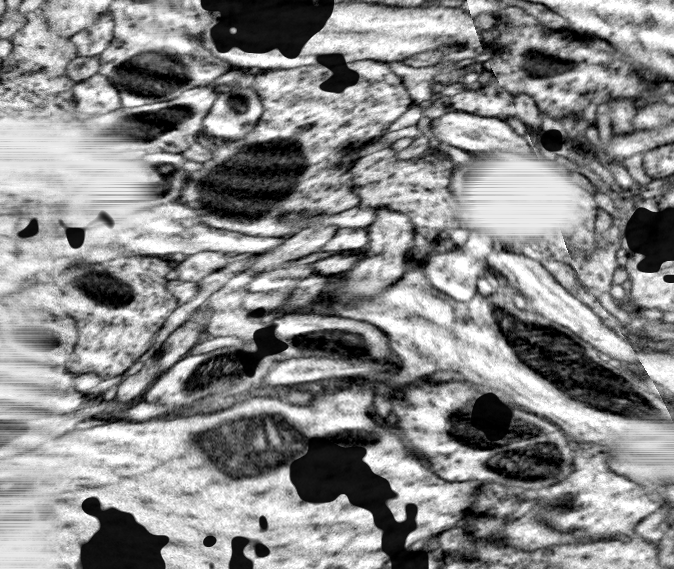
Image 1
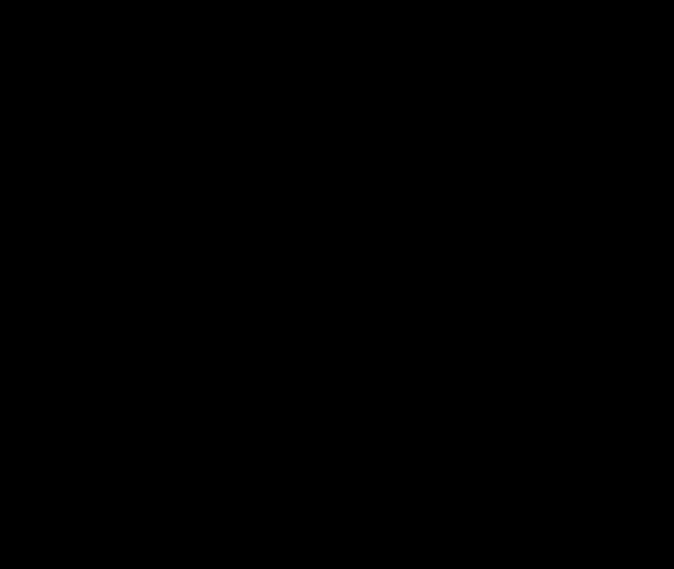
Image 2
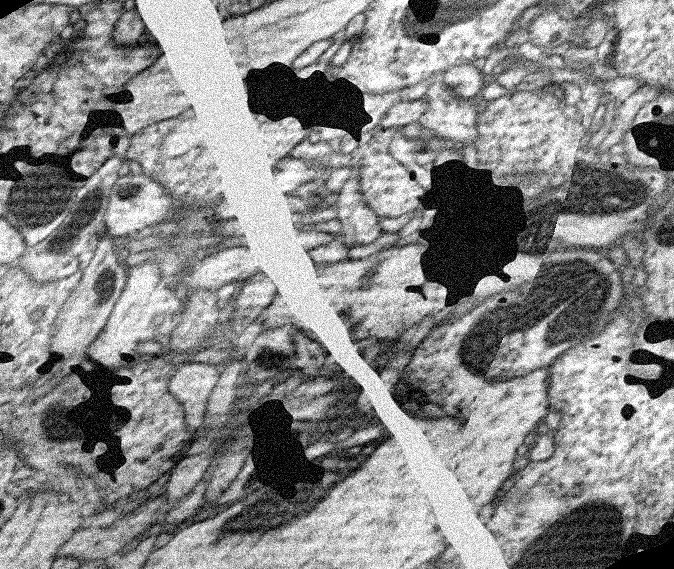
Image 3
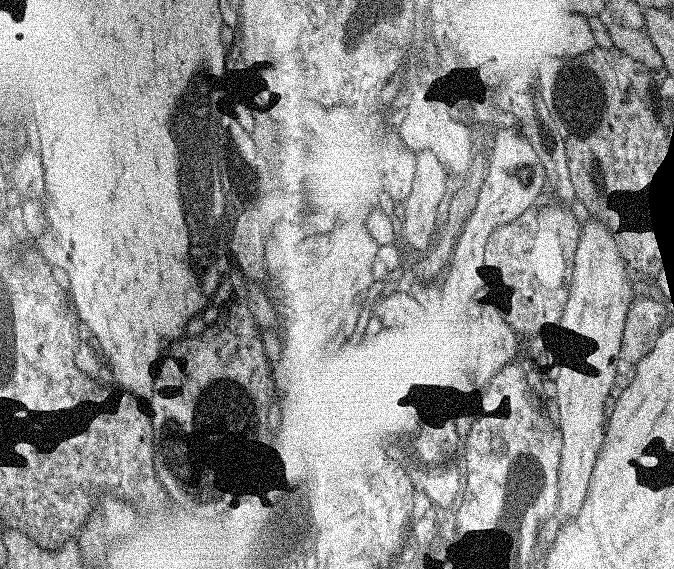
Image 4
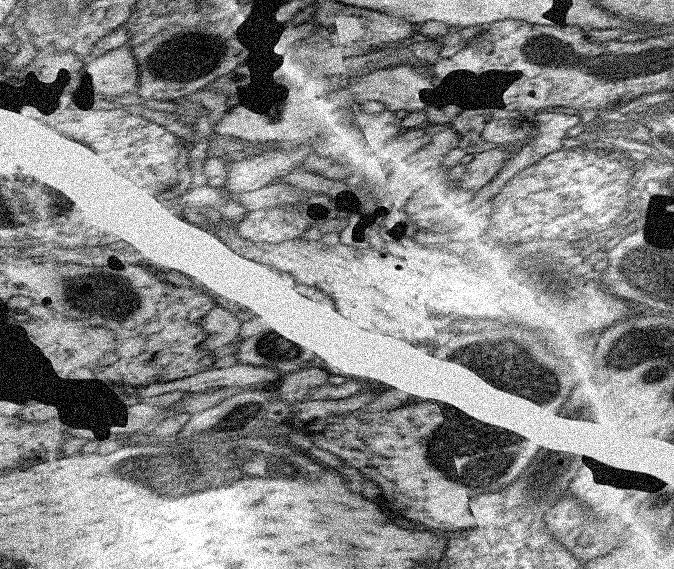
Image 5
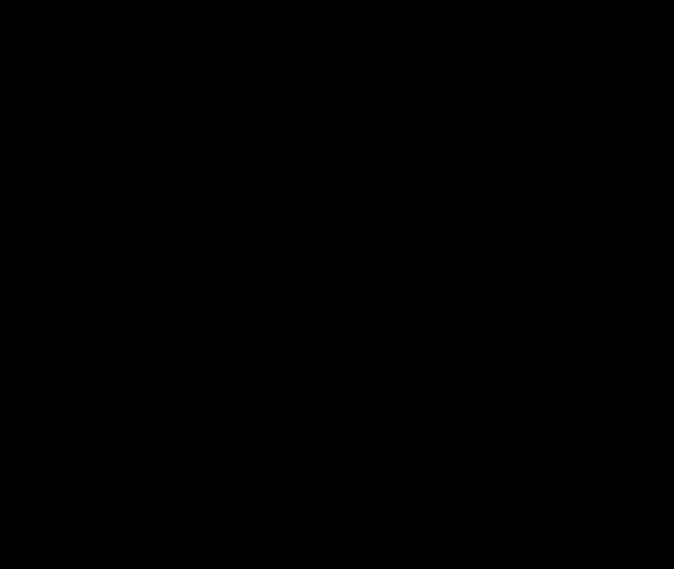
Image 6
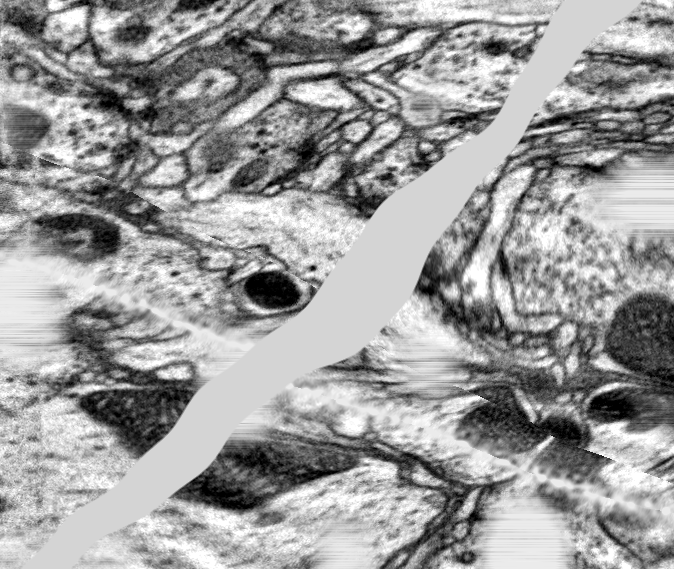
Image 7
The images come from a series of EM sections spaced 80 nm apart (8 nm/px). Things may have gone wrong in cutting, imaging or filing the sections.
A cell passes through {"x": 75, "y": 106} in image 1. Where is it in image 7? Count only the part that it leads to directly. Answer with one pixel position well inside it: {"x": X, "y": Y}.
{"x": 66, "y": 31}

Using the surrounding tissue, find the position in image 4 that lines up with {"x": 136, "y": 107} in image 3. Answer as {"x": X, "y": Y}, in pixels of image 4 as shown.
{"x": 599, "y": 235}

